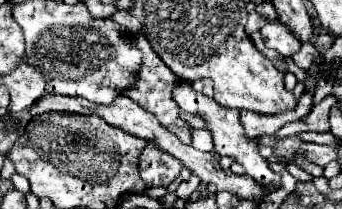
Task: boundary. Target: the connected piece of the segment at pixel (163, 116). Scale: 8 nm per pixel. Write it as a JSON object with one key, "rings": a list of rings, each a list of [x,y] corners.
{"rings":[[[127,34],[127,36],[131,36],[133,44],[137,44],[137,48],[143,50],[143,64],[141,64],[141,70],[139,70],[137,86],[131,88],[131,90],[127,90],[125,94],[131,100],[135,100],[137,104],[141,104],[141,108],[145,108],[147,112],[151,112],[159,120],[159,124],[163,124],[169,132],[173,132],[175,136],[179,136],[179,140],[183,140],[183,144],[191,144],[191,128],[179,118],[179,106],[175,104],[175,100],[171,96],[171,92],[175,88],[175,82],[177,82],[177,76],[163,64],[163,60],[159,56],[155,56],[155,52],[151,50],[149,42],[141,34],[139,36]]]}

